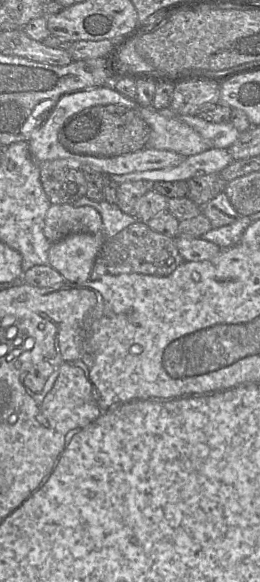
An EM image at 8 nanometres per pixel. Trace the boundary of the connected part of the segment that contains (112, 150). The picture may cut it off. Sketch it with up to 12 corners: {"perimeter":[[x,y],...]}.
{"perimeter":[[108,104],[69,118],[59,142],[115,157],[145,148],[137,110]]}

